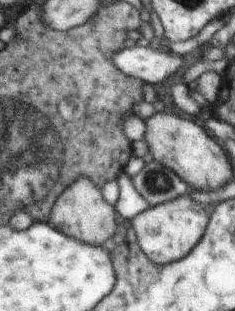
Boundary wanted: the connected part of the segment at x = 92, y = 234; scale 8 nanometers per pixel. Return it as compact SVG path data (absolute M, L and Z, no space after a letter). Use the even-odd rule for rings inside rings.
M78 176L66 190L58 196L51 209L49 224L66 236L92 244L92 246L110 246L112 236L116 234L117 223L113 206L108 204L102 195L98 183L88 176Z

